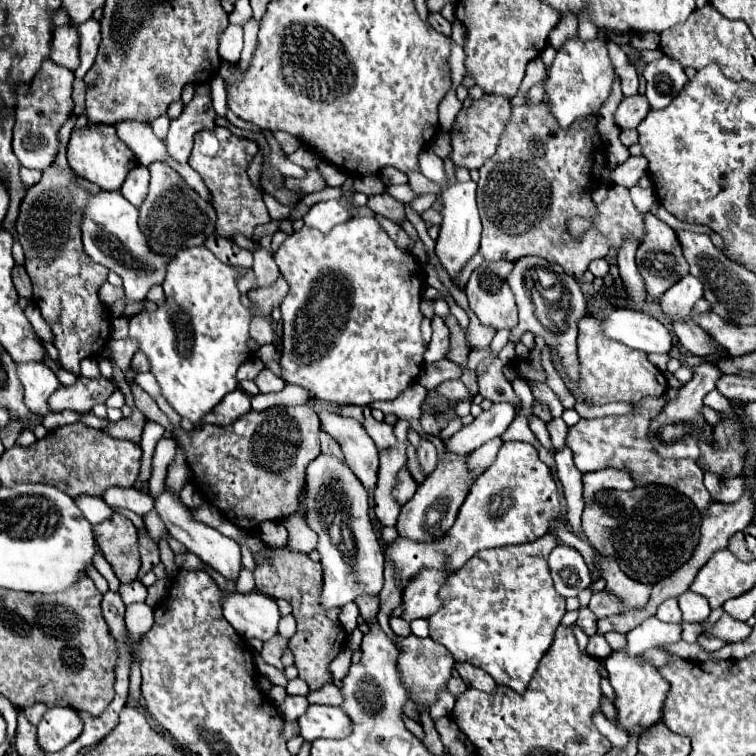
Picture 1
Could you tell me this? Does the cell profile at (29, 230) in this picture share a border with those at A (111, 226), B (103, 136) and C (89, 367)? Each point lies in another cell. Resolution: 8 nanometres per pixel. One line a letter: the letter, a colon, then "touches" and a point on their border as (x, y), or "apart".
A: touches (83, 243)
B: touches (74, 172)
C: touches (81, 361)

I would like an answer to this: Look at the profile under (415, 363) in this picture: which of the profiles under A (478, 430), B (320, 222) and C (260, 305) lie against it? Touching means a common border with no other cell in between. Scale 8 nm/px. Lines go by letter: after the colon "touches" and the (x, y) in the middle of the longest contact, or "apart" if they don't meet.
A: apart
B: touches (330, 230)
C: touches (288, 289)

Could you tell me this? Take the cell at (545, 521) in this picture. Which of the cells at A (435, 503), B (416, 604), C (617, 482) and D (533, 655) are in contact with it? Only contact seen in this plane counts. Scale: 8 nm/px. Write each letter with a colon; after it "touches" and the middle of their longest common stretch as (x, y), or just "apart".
A: touches (448, 530)
B: touches (427, 568)
C: apart
D: touches (502, 546)

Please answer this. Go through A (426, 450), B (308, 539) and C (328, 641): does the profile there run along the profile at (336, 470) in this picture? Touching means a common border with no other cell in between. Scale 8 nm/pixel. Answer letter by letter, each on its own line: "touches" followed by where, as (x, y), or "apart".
A: apart
B: touches (313, 530)
C: touches (321, 590)

